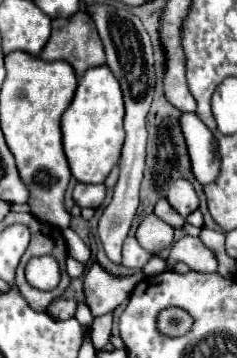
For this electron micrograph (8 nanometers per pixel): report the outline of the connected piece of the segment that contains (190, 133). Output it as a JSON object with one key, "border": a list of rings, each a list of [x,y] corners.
{"border":[[[183,114],[181,128],[185,132],[185,140],[189,142],[189,156],[195,178],[203,186],[213,184],[219,178],[219,170],[221,170],[217,136],[195,114]]]}

